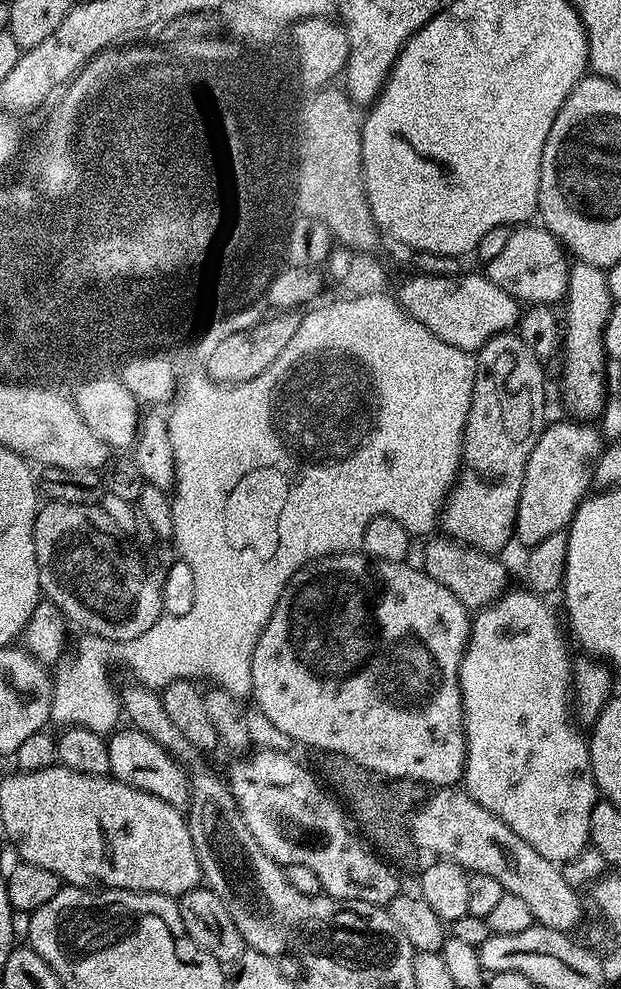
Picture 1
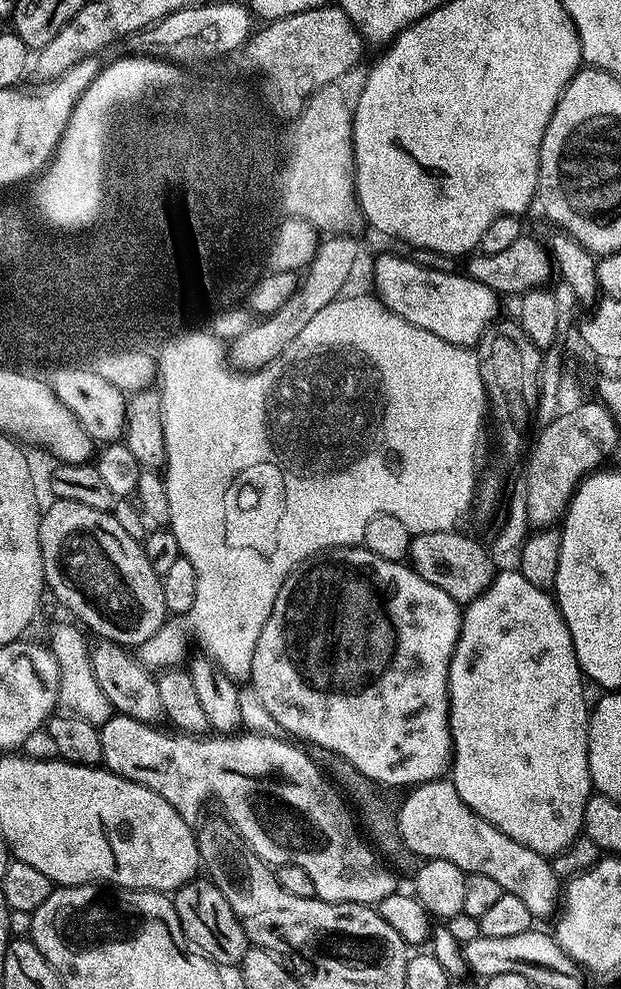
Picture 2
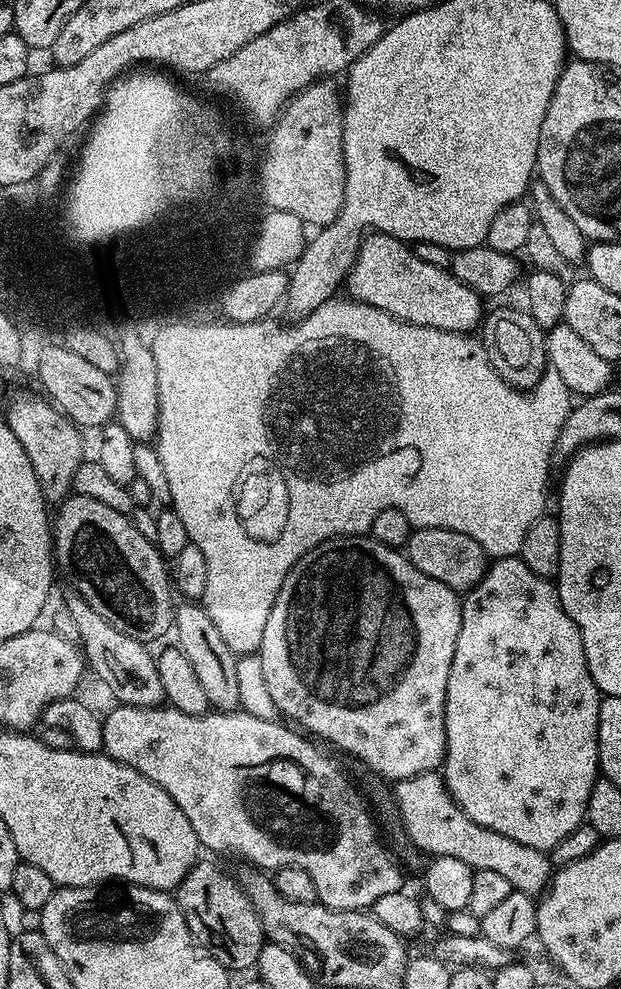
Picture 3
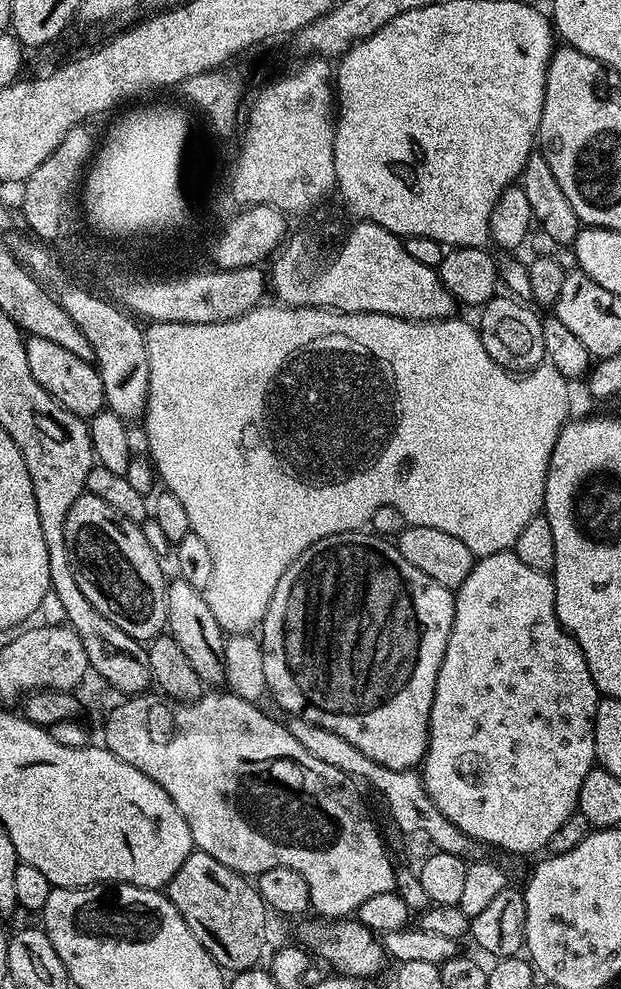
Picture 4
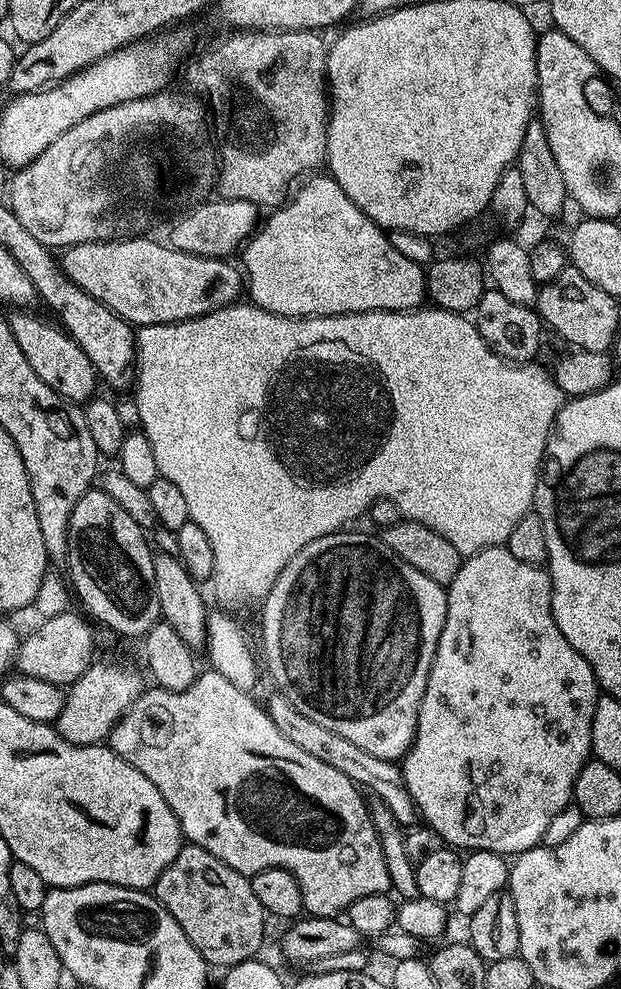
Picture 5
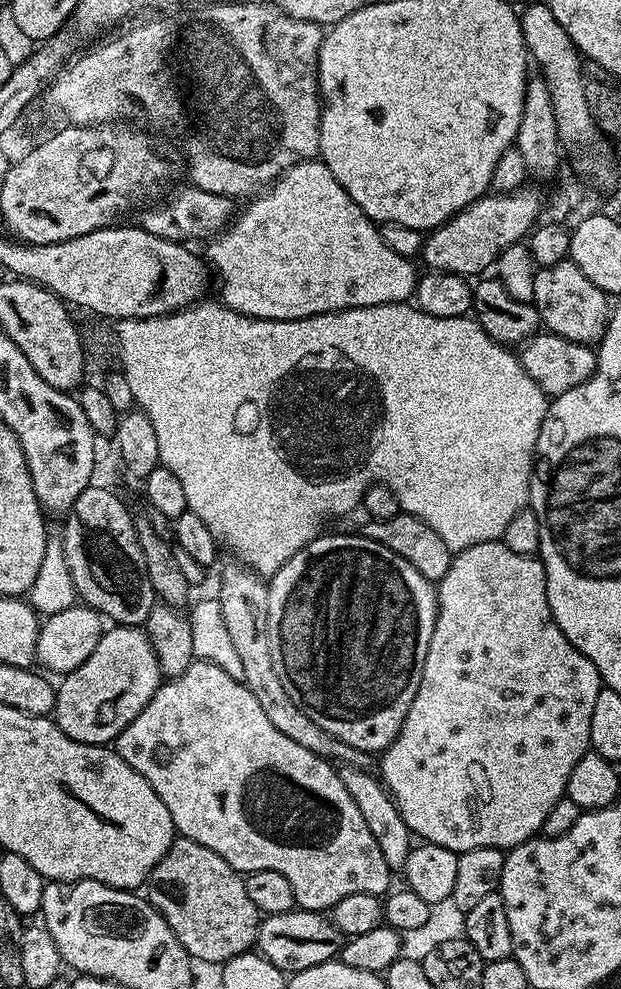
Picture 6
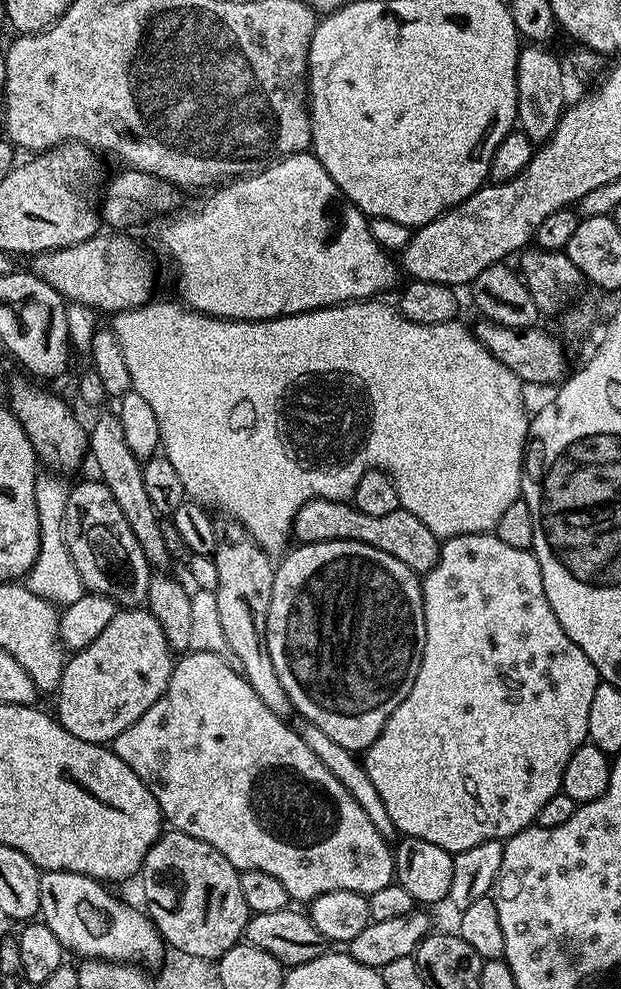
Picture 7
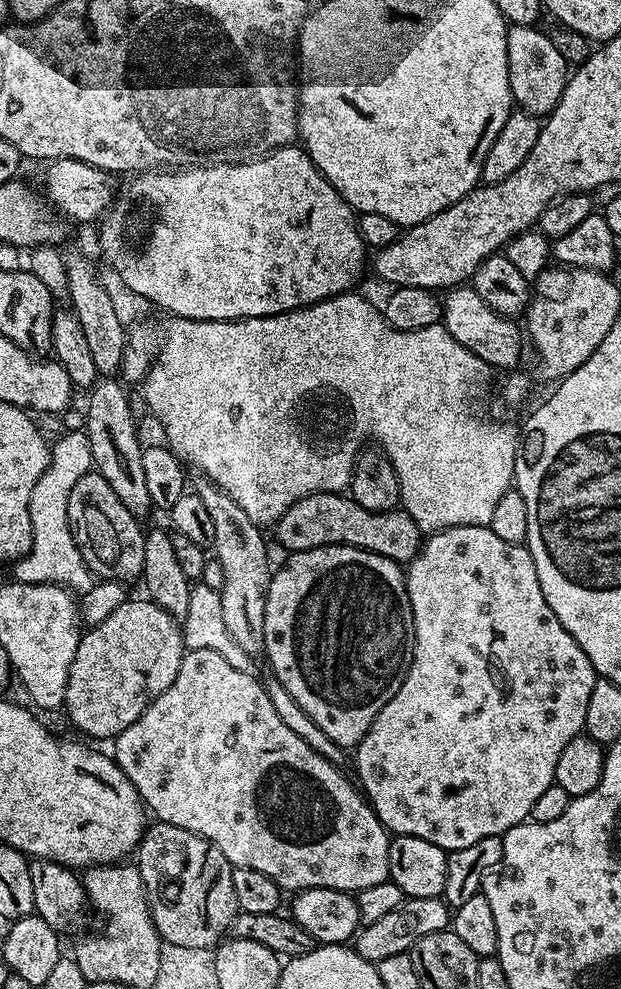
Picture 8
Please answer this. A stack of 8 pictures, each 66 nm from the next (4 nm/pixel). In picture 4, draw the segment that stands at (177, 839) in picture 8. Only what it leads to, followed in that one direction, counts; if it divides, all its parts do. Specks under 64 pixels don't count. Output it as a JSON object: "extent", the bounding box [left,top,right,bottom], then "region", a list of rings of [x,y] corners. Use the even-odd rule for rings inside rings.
{"extent":[166,850,270,973],"region":[[[193,850],[178,866],[178,874],[166,885],[168,901],[190,926],[190,934],[202,942],[202,946],[216,959],[217,964],[229,973],[244,972],[261,963],[264,939],[268,936],[270,909],[251,879],[222,866],[218,858]]]}

